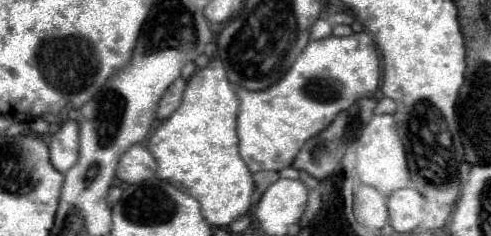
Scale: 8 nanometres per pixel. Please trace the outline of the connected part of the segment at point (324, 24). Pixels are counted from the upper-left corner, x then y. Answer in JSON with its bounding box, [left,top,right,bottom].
[310,19,332,39]

